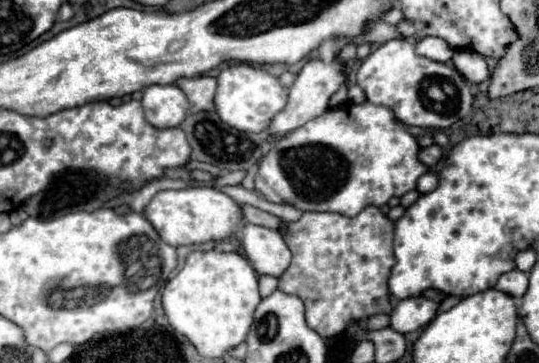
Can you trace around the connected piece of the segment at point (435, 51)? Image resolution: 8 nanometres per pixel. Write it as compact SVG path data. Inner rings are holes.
M425 36L423 40L417 42L417 48L415 50L417 50L419 56L425 56L425 58L437 60L437 62L451 60L451 56L455 52L445 40L441 40L437 36Z

